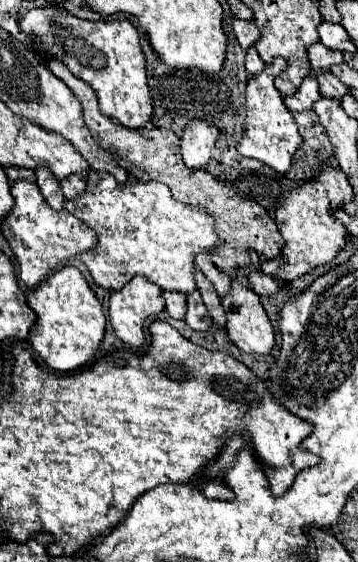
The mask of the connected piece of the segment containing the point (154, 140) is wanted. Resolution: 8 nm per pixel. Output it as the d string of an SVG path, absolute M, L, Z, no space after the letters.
M44 57L44 63L56 77L60 77L70 87L70 91L74 93L74 97L80 101L80 105L84 109L84 123L90 129L92 137L96 139L96 143L102 149L106 149L118 161L120 167L124 167L138 179L154 179L154 181L166 183L176 199L190 203L194 207L204 207L206 213L214 217L216 235L220 235L220 247L216 247L216 251L212 251L212 253L196 255L196 265L210 279L210 283L214 285L218 295L228 293L230 281L234 277L232 269L250 263L248 249L254 249L264 259L272 259L272 257L280 255L282 235L280 235L274 219L266 213L266 209L260 207L256 201L240 197L236 191L228 189L214 175L210 175L206 169L188 169L184 165L184 161L180 159L178 137L174 131L168 131L164 127L154 127L154 125L148 125L142 129L126 129L124 125L120 125L100 113L98 99L96 99L92 87L88 83L84 83L82 79L74 77L66 69L64 63L60 63L58 59L46 59L46 57Z

